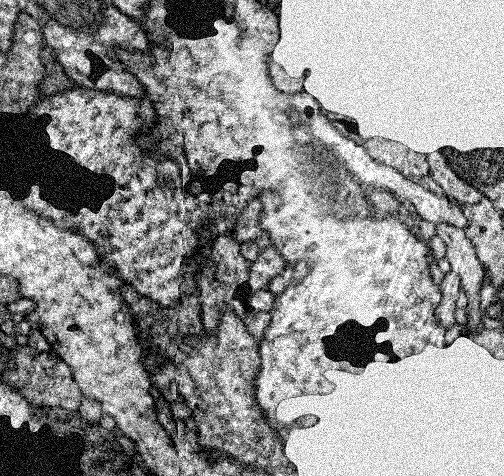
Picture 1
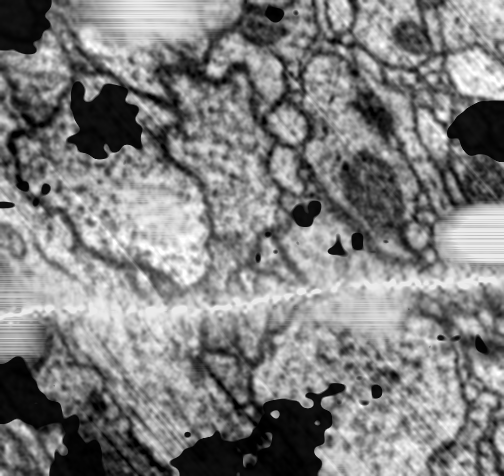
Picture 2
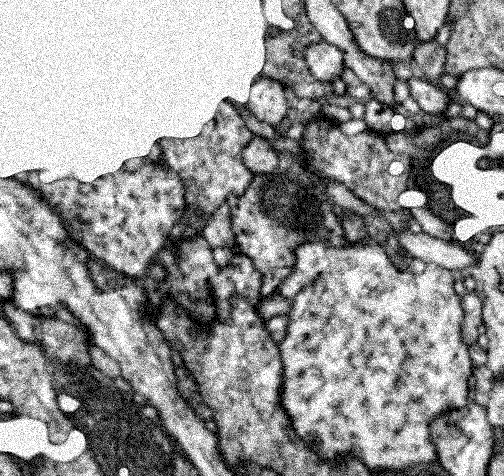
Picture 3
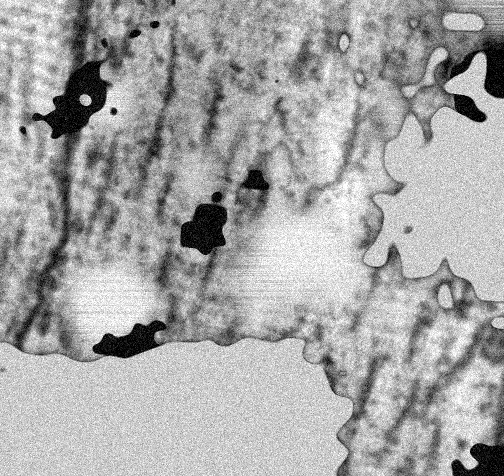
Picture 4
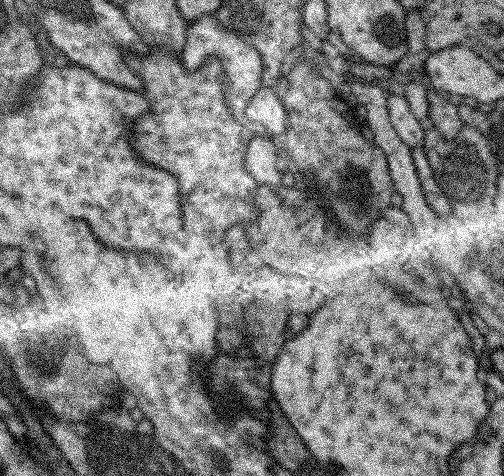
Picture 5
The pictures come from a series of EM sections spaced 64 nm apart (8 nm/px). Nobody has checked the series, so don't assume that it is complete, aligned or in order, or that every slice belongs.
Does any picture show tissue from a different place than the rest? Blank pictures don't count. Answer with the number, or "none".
4

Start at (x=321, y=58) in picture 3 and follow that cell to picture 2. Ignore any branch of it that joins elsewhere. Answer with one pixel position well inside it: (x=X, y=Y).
(x=341, y=14)

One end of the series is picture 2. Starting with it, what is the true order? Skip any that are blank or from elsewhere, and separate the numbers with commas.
2, 5, 1, 3

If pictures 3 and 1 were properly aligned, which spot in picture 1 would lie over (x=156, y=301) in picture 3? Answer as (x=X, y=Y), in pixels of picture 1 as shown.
(x=138, y=335)

